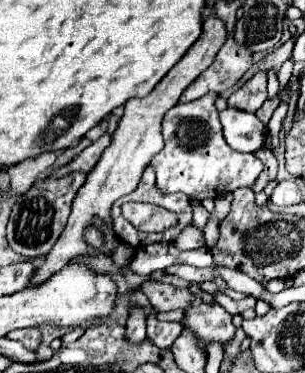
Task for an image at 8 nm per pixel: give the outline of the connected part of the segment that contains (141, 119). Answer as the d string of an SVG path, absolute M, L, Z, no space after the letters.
M207 16L203 20L203 34L199 36L197 44L193 44L193 48L189 48L189 52L185 52L185 56L169 70L169 76L165 76L165 80L161 80L161 84L157 84L157 88L153 88L151 94L147 94L143 98L127 100L125 116L121 118L117 130L113 132L111 144L105 148L105 152L101 154L101 160L95 164L95 168L87 174L87 180L83 182L83 186L79 188L79 192L73 200L71 216L69 216L69 222L67 222L63 234L59 236L59 240L55 242L51 252L37 262L31 284L45 282L53 272L61 270L65 264L69 264L71 260L85 254L87 244L83 240L83 230L87 226L91 226L93 214L99 214L101 218L111 222L111 218L109 218L111 204L117 198L121 198L137 188L143 170L151 164L153 154L157 154L163 148L163 136L161 136L163 114L169 108L173 108L177 104L179 96L183 94L183 90L211 66L211 62L215 60L215 54L219 52L219 48L225 42L225 36L227 36L225 24L215 16Z

